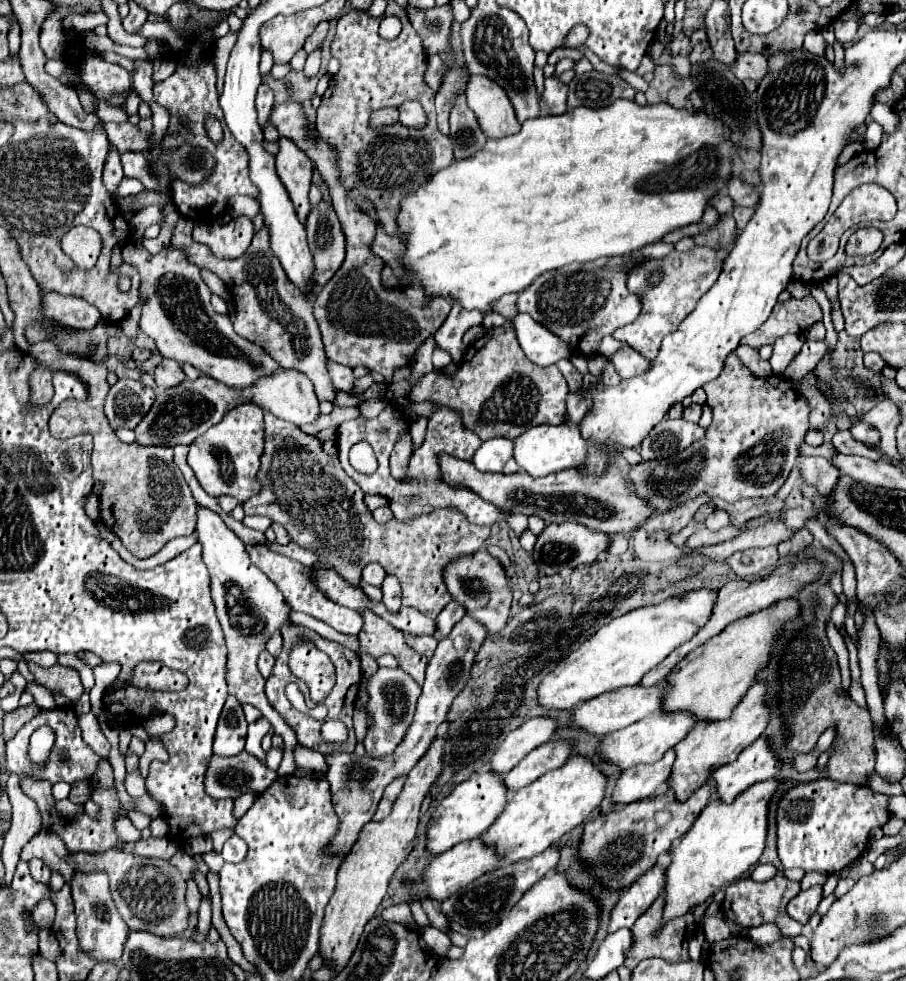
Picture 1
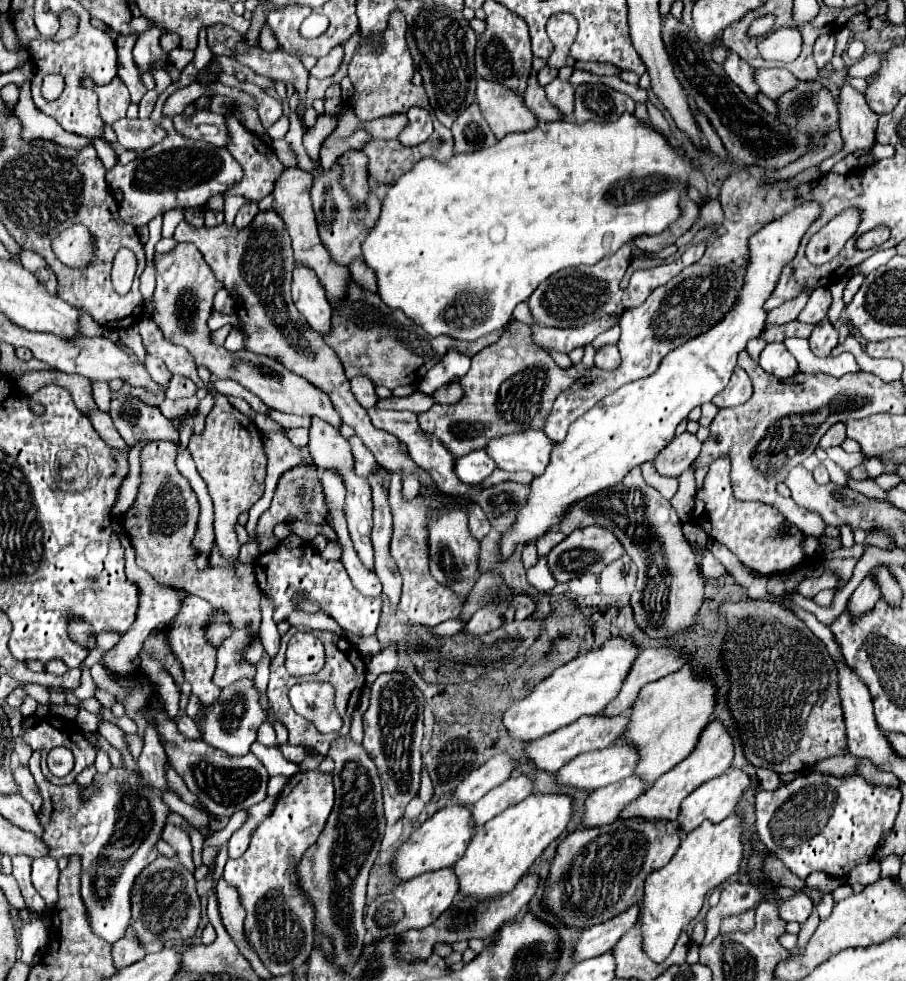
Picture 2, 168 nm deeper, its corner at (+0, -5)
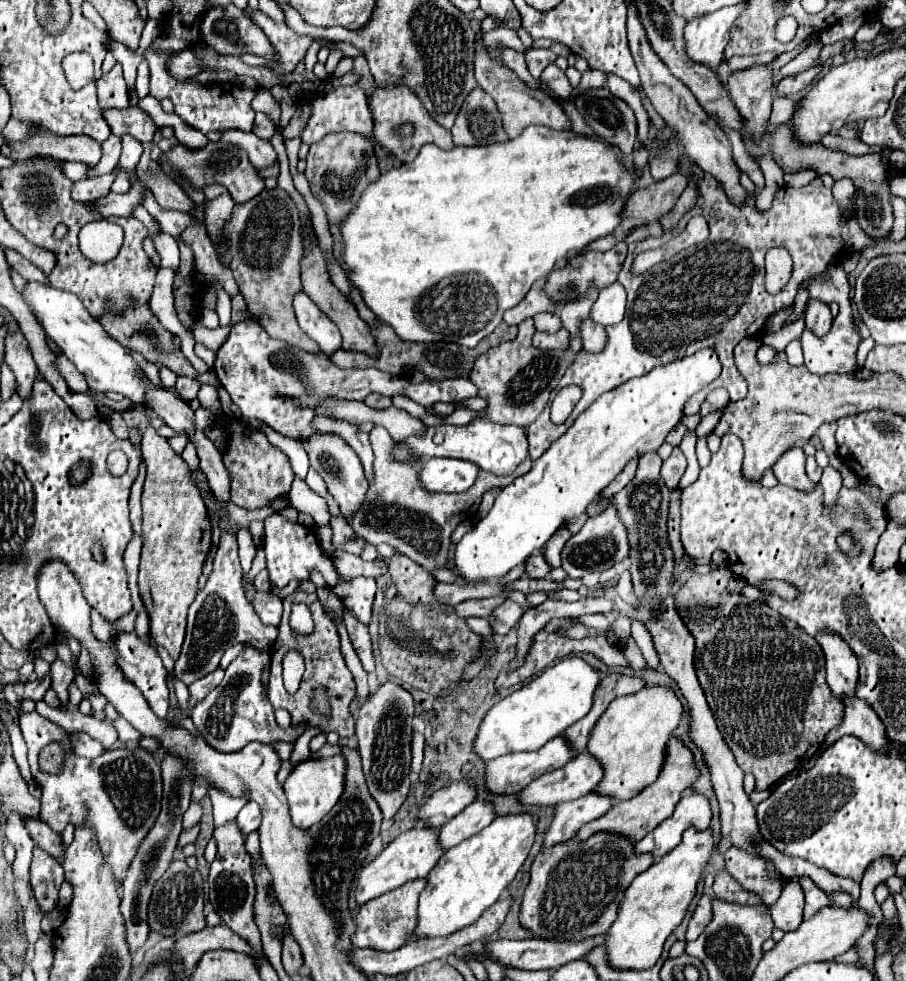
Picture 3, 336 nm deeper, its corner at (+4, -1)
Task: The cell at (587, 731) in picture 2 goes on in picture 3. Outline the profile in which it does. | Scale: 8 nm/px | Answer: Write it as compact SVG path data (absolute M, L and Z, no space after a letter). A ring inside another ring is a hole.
M564 736L554 738L552 742L548 742L546 746L542 746L536 752L524 752L524 754L508 754L504 758L496 758L492 762L486 764L486 790L492 794L508 794L514 796L520 790L524 790L532 780L536 780L538 776L552 772L560 766L564 766L568 760L572 758L572 750L568 750L568 742L564 742Z

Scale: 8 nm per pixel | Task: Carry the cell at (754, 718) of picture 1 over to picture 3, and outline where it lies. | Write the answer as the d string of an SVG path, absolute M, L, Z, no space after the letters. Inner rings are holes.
M672 738L666 744L666 756L664 756L664 764L662 764L658 780L654 784L650 784L648 788L644 788L636 798L630 798L630 800L624 800L624 802L616 802L602 818L582 826L576 832L576 838L578 840L588 840L596 832L608 832L608 834L624 836L628 842L636 844L652 828L656 828L660 822L664 822L672 814L672 810L676 808L676 802L680 800L682 792L688 790L696 782L696 778L698 778L698 768L694 766L692 752L678 738Z

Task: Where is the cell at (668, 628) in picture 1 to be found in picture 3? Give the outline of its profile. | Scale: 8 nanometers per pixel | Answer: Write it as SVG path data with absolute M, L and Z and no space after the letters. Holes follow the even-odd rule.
M578 656L556 662L554 666L538 674L532 682L490 708L476 734L474 752L484 762L490 762L512 752L540 750L546 742L564 734L564 730L572 726L572 722L578 722L580 718L584 718L584 714L588 714L596 682L600 682L600 674Z

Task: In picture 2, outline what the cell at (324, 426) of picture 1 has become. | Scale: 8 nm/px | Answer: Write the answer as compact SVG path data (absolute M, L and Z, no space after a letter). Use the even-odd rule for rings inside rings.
M298 427L286 430L289 440L296 447L304 447L309 441L309 430L307 428Z

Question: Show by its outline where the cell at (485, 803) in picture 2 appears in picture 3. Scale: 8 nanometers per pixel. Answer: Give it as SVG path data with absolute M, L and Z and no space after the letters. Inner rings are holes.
M472 802L456 818L452 818L452 822L448 822L448 826L440 828L440 846L442 846L442 850L450 850L452 846L458 846L462 840L478 834L492 820L494 820L492 804Z

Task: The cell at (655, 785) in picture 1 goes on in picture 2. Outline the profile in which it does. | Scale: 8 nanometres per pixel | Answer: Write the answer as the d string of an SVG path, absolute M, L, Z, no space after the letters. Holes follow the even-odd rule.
M630 776L616 784L598 788L586 800L586 812L582 816L582 822L588 826L612 824L618 820L620 812L646 790L648 782L644 782L640 776Z

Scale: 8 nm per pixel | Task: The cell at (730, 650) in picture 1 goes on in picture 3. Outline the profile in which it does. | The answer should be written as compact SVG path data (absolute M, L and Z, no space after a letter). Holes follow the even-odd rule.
M652 686L642 688L638 694L616 698L616 702L612 702L600 716L600 722L596 722L588 740L588 754L596 758L604 770L594 792L616 800L630 800L650 786L660 774L660 766L664 764L664 746L680 718L682 704L670 688Z

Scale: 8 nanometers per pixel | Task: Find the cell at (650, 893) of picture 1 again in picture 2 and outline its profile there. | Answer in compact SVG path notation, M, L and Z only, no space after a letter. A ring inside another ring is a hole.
M640 902L632 904L618 916L588 928L576 944L576 960L594 958L594 956L600 956L600 954L612 950L616 946L616 942L622 938L622 934L626 934L638 922L640 910L642 910Z

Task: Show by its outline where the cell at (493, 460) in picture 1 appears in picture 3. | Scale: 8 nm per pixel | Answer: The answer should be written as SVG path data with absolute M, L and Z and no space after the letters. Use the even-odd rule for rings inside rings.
M430 458L424 462L418 480L426 492L464 492L478 476L476 466L454 458Z

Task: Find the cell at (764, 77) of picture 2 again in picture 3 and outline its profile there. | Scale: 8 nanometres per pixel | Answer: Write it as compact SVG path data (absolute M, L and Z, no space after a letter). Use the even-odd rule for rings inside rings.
M810 68L810 70L802 72L802 74L788 76L788 78L784 78L784 80L776 86L776 90L778 90L780 94L784 94L784 96L798 94L800 90L804 90L804 88L814 80L814 76L816 76L816 74L818 74L818 72L816 72L816 68Z

